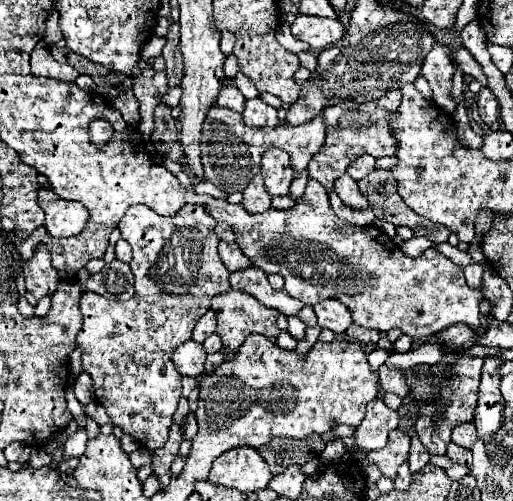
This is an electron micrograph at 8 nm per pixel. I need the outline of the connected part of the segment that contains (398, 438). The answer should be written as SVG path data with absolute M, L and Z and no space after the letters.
M401 429L391 431L389 435L389 443L379 449L379 451L369 451L365 459L361 459L361 469L365 469L369 463L375 463L385 477L395 479L397 477L397 469L403 461L407 461L409 455L409 445L411 445L411 437L407 433L403 433Z

